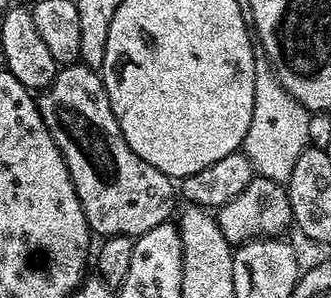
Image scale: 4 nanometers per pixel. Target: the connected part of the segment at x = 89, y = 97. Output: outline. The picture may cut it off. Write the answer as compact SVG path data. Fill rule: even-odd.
M79 62L63 65L48 88L39 93L38 103L42 122L46 122L46 130L50 130L54 146L58 146L66 162L66 170L74 182L78 202L82 202L88 227L97 237L135 238L146 234L146 230L154 230L154 226L162 226L173 219L178 208L178 188L173 177L162 174L162 170L150 166L150 162L138 158L138 154L130 150L130 142L126 142L118 126L118 118L114 118L114 110L110 110L110 98L106 94L104 77L97 69L87 68Z

